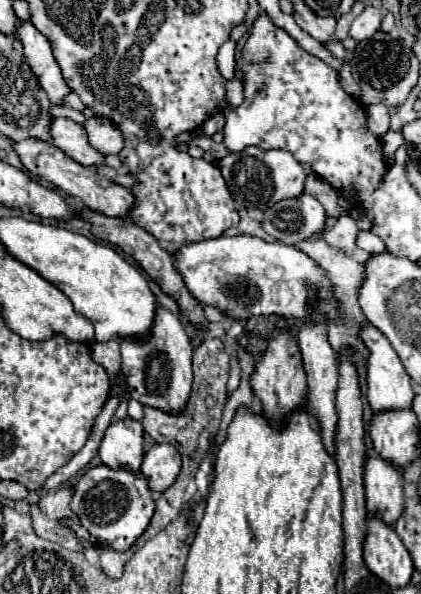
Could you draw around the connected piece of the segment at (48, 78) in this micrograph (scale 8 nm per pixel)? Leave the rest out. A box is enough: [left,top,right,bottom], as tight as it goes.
[18,22,70,104]

